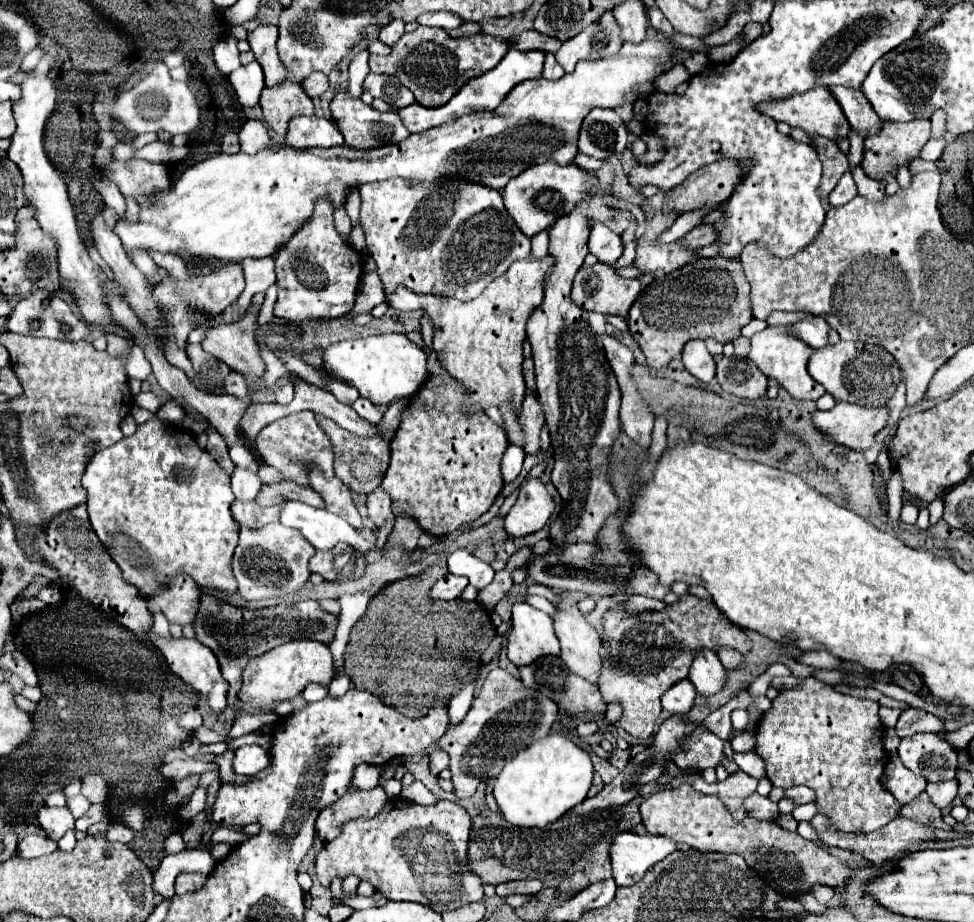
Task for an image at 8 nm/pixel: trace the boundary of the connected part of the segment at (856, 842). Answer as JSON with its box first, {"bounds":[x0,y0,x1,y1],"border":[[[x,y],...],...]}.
{"bounds":[811,815,935,867],"border":[[[815,815],[811,819],[811,825],[819,831],[819,837],[821,837],[821,845],[827,845],[827,847],[839,847],[839,849],[851,849],[851,851],[857,851],[861,853],[865,859],[869,859],[871,863],[875,863],[877,867],[889,863],[889,861],[897,861],[905,855],[905,849],[909,847],[915,847],[915,845],[921,845],[921,843],[929,843],[929,841],[935,841],[935,835],[933,831],[919,823],[919,821],[913,821],[913,819],[907,819],[903,815],[897,815],[893,821],[889,821],[885,827],[877,829],[875,833],[845,833],[845,831],[839,831],[831,825],[829,817],[825,815]]]}

